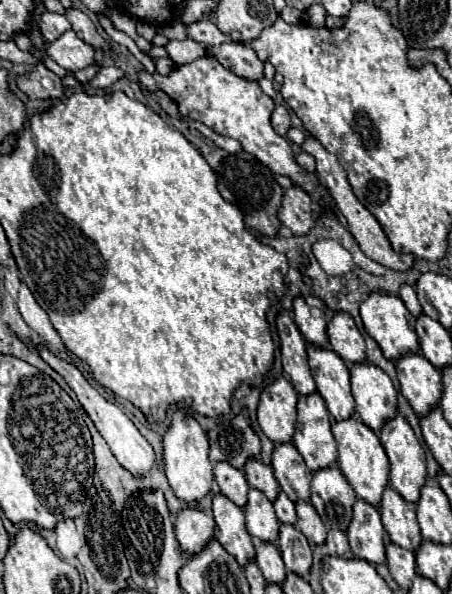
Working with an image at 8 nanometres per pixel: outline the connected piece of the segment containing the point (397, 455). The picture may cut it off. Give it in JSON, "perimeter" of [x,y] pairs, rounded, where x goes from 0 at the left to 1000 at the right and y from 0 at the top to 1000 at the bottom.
{"perimeter":[[[878,699],[874,705],[865,705],[847,726],[843,726],[843,749],[861,769],[861,783],[865,783],[865,796],[861,796],[861,816],[905,847],[923,847],[927,843],[927,827],[931,820],[945,813],[945,790],[940,790],[940,759],[931,753],[931,746],[923,742],[914,722],[905,719],[905,712],[896,709],[892,699]]]}

